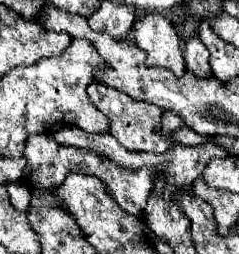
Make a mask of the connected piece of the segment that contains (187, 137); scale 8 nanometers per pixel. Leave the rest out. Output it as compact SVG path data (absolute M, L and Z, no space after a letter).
M186 127L186 129L178 131L178 135L174 135L174 139L176 139L178 143L182 143L182 145L200 145L200 143L204 143L208 137L202 137L202 135L198 135L196 131L192 131L190 127Z

